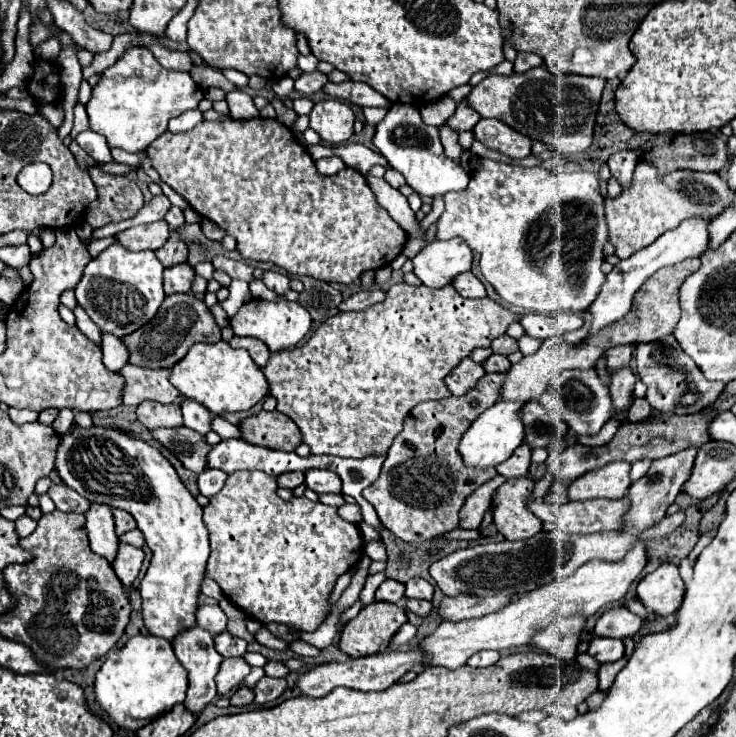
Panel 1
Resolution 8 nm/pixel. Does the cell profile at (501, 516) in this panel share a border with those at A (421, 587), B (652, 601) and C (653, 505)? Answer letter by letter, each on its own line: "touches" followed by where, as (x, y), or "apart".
A: apart
B: apart
C: touches (524, 538)

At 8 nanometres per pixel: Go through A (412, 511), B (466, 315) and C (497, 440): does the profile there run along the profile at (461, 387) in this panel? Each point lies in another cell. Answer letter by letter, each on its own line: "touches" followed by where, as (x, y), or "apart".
A: touches (469, 389)
B: touches (450, 372)
C: apart

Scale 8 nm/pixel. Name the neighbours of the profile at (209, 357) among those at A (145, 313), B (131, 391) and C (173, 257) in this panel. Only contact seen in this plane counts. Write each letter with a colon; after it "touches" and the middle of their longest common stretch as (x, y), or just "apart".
A: apart
B: touches (171, 383)
C: apart

